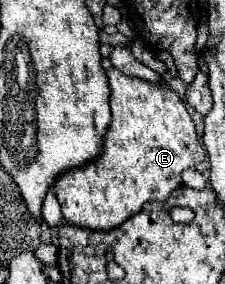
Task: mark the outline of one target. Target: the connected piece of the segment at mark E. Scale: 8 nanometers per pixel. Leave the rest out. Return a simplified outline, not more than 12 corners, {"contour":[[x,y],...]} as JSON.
{"contour":[[115,68],[103,152],[53,188],[113,230],[205,158],[177,92]]}

